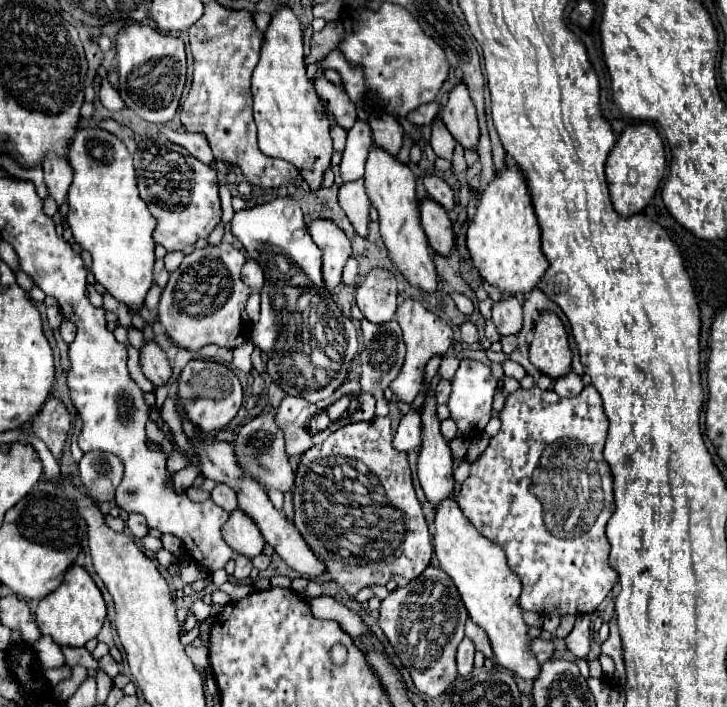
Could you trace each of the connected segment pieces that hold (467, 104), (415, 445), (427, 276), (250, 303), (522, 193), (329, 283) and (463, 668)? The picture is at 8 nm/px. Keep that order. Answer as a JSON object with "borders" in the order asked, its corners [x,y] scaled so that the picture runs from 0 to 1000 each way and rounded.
{"borders":[[[[634,116],[618,130],[618,144],[609,150],[609,175],[623,195],[640,209],[656,209],[659,178],[645,124]]],[[[568,583],[552,591],[541,620],[541,634],[563,639],[563,636],[576,636],[576,631],[579,631],[579,588],[576,583]]],[[[516,201],[508,209],[502,229],[502,269],[510,291],[521,300],[524,334],[535,354],[538,368],[554,385],[554,390],[574,407],[596,413],[601,407],[601,385],[593,365],[593,351],[587,345],[585,328],[576,314],[576,286],[571,277],[571,249],[560,232],[549,229],[546,221],[535,218]]],[[[348,413],[348,416],[343,419],[337,438],[340,438],[343,453],[351,458],[351,455],[354,455],[354,450],[356,450],[356,413]]],[[[708,229],[695,235],[692,243],[684,243],[684,252],[664,269],[653,311],[642,325],[642,348],[662,390],[692,416],[725,416],[750,388],[755,373],[744,356],[744,322],[736,306],[725,252]]],[[[431,311],[425,317],[425,331],[444,356],[447,405],[458,410],[469,402],[469,385],[483,365],[483,342],[458,311]]],[[[637,902],[631,917],[629,917],[629,948],[631,956],[642,956],[651,948],[651,925],[653,925],[653,914],[645,902]]]]}

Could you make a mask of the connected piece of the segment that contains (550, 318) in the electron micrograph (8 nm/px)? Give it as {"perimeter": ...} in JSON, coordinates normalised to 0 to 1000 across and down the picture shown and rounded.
{"perimeter":[[[747,441],[733,464],[728,509],[755,535],[785,526],[785,492],[774,455],[761,441]]]}

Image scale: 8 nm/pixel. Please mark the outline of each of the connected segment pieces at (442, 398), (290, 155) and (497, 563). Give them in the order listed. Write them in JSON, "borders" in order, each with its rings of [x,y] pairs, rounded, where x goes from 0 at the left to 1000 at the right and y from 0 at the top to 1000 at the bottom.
{"borders":[[[[604,537],[601,549],[598,549],[601,571],[612,571],[618,566],[618,557],[620,557],[620,540],[618,537]]],[[[387,8],[367,42],[362,45],[359,79],[348,102],[348,164],[354,175],[356,212],[365,221],[387,223],[411,238],[414,249],[425,257],[428,269],[442,263],[444,243],[453,238],[458,218],[455,175],[444,156],[442,139],[433,130],[433,116],[422,110],[417,42],[398,8]]],[[[623,702],[609,704],[598,719],[598,755],[596,755],[596,775],[598,786],[604,789],[604,803],[620,815],[626,823],[645,874],[667,891],[675,905],[675,917],[681,925],[681,936],[714,953],[722,962],[733,962],[741,953],[741,936],[730,931],[725,914],[730,902],[725,900],[725,885],[719,880],[719,863],[714,860],[714,840],[717,823],[700,806],[695,781],[673,767],[659,750],[640,733],[637,721],[631,719]]]]}

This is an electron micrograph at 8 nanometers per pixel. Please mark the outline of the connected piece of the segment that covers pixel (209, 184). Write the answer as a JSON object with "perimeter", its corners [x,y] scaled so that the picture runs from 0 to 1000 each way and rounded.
{"perimeter":[[[230,195],[194,198],[186,215],[186,243],[191,274],[216,311],[210,339],[213,345],[227,348],[230,356],[252,354],[274,337],[285,337],[304,314],[298,243],[290,235],[276,232],[252,207],[238,204]]]}

